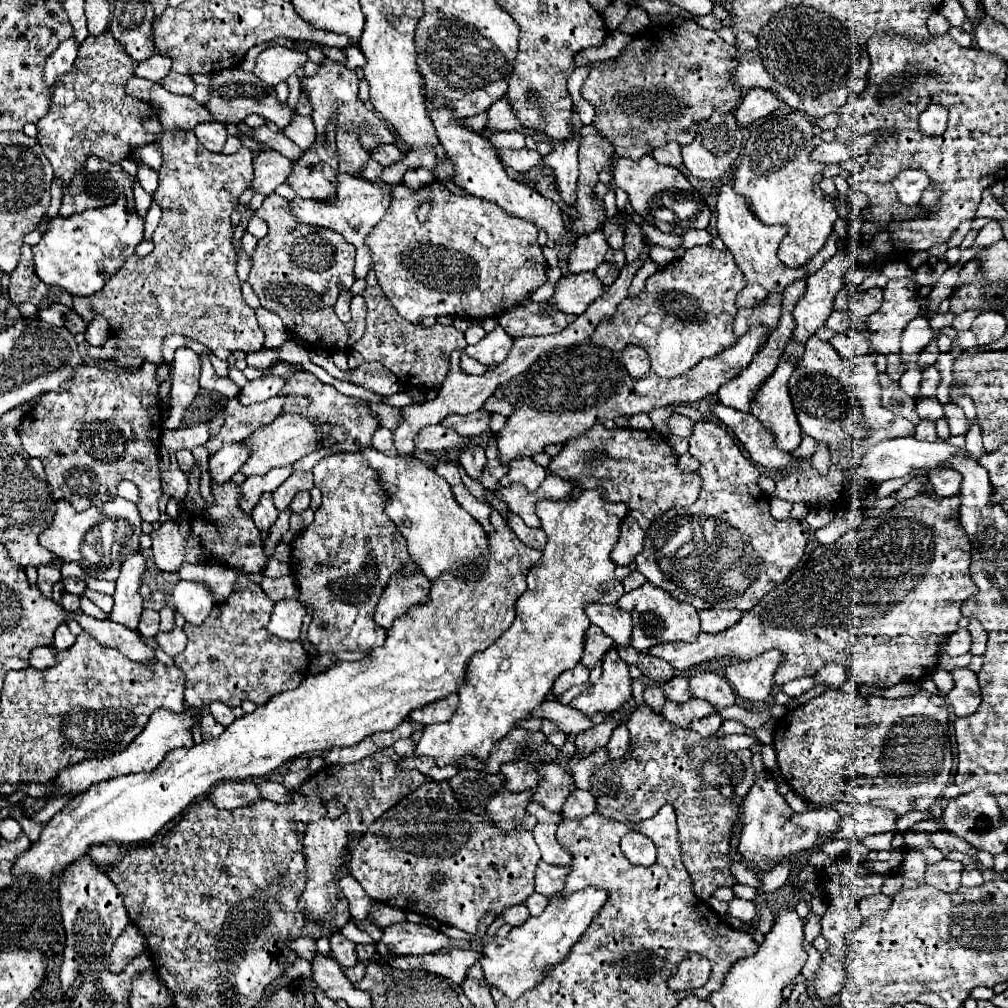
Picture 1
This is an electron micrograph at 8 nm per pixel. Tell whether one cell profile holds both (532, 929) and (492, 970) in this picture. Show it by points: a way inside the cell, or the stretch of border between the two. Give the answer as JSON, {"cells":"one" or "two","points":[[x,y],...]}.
{"cells":"one","points":[[507,959]]}

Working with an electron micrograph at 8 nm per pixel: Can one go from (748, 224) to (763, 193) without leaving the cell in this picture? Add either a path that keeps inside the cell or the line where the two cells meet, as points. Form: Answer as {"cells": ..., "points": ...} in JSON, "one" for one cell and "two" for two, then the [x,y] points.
{"cells":"two","points":[[734,191],[738,195],[745,196],[745,198],[750,202],[750,211],[753,211],[753,214],[763,224],[779,225]]}

